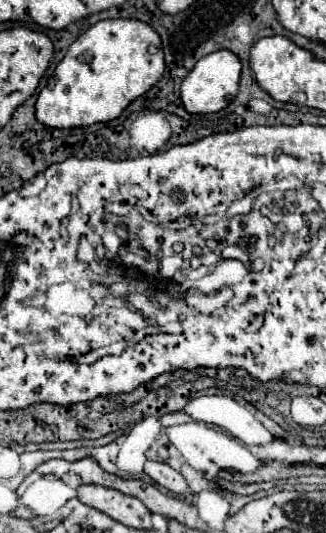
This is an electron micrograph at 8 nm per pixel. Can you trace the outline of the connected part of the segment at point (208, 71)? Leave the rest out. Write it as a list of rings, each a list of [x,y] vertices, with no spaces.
[[[219,50],[201,58],[181,84],[181,102],[185,110],[189,114],[213,114],[223,110],[237,94],[239,74],[241,74],[241,62],[229,50]]]

